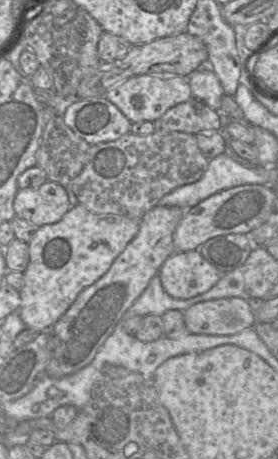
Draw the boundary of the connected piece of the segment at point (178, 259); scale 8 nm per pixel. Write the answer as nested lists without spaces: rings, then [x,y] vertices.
[[[198,250],[175,252],[161,266],[158,276],[163,289],[176,299],[190,299],[210,290],[224,273],[211,265]]]

